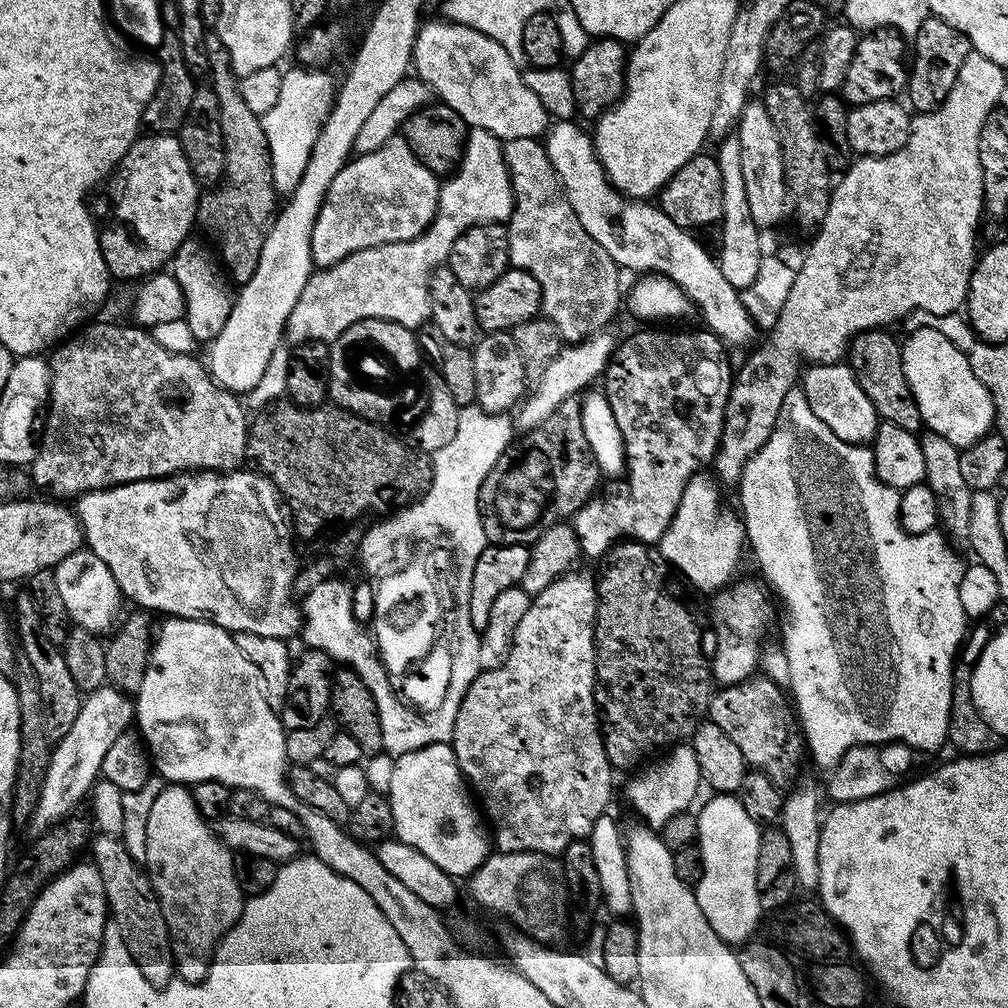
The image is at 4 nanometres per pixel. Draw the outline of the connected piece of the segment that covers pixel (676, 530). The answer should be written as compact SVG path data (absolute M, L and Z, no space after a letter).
M701 470L690 478L678 502L678 510L666 534L662 534L658 552L694 587L712 594L723 589L733 579L731 576L740 564L740 555L746 552L746 531L743 519L735 511L724 512L723 506L720 505L721 485L706 473L707 471Z

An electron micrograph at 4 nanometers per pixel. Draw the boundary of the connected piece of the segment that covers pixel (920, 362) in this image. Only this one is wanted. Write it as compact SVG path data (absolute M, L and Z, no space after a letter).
M922 324L901 345L903 373L910 382L921 423L946 438L959 450L964 449L991 431L996 411L989 391L970 370L967 353L958 350L944 334Z

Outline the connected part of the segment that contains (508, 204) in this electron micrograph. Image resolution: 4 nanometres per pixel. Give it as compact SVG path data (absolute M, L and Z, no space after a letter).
M472 128L468 140L464 143L464 153L460 165L440 184L440 205L436 208L436 217L432 225L417 236L415 240L399 240L396 244L370 246L366 250L358 250L337 264L328 268L313 271L306 282L298 302L294 302L294 310L290 310L290 318L286 329L287 339L293 345L308 341L331 342L354 322L359 320L393 320L413 330L419 329L429 319L430 298L428 297L428 278L432 269L445 263L458 238L466 230L476 224L495 224L507 222L512 218L512 177L508 170L508 162L504 154L504 145L490 130Z

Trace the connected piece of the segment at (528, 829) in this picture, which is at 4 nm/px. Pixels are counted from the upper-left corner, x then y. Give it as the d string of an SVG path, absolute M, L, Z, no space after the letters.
M571 570L551 582L540 593L531 597L526 614L522 614L522 622L518 622L518 630L512 639L512 649L504 659L501 668L490 668L477 671L471 677L466 694L458 706L458 718L454 718L454 734L450 741L452 752L460 767L465 781L474 789L478 797L479 807L483 815L492 819L494 844L500 852L538 852L544 855L561 855L566 846L575 840L587 839L598 818L607 811L607 804L612 794L612 775L614 770L605 752L602 720L598 715L596 702L596 606L598 603L598 580L588 572Z

